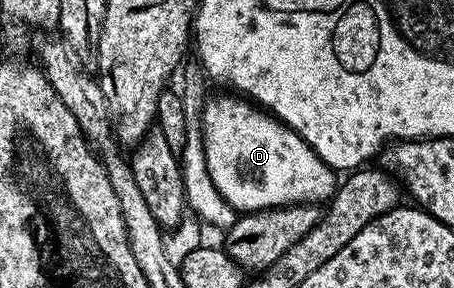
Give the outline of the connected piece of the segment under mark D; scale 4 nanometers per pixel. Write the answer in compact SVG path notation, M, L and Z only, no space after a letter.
M226 95L230 96L218 96L215 100L210 98L205 101L202 116L202 134L208 174L211 175L216 190L218 190L227 203L234 208L234 211L238 214L245 214L248 212L263 212L266 208L280 208L291 204L314 204L315 202L319 202L318 200L322 200L321 202L329 201L330 197L334 195L334 189L336 187L336 179L334 180L334 176L336 176L335 169L329 168L329 166L319 158L316 152L308 146L308 142L304 142L304 138L300 138L287 124L283 124L281 120L277 120L275 116L270 115L269 112L259 108L257 104L243 98L241 95Z

